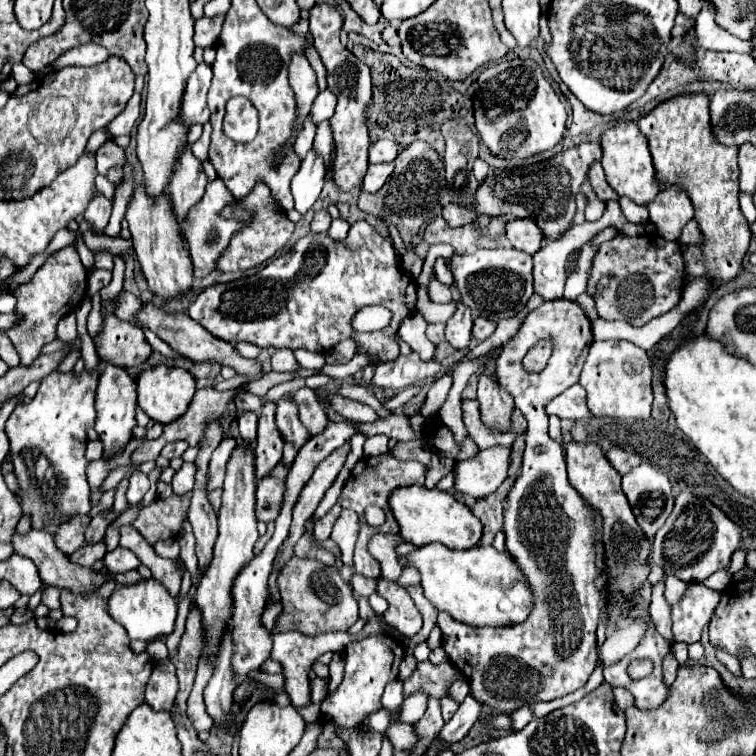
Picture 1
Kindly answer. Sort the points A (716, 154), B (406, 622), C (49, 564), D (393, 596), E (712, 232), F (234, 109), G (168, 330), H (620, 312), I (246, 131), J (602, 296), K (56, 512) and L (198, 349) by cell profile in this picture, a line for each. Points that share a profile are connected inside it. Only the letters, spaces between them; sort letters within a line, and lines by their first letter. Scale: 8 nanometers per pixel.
A E
B D
C
F I
G L
H J
K

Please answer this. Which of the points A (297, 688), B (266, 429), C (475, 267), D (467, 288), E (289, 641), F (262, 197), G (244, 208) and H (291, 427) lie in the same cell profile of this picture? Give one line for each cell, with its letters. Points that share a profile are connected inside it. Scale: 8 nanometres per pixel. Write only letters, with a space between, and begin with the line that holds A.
A E
B
C D
F G
H

